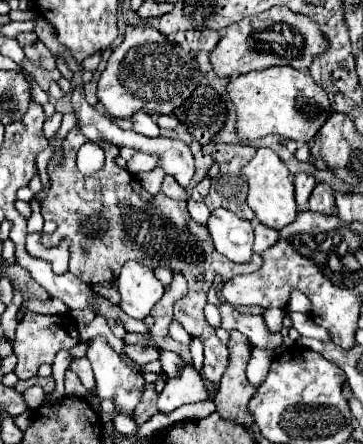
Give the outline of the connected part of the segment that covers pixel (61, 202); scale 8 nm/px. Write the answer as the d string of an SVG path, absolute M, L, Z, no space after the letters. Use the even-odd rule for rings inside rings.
M75 127L69 131L69 135L63 139L63 161L61 163L49 163L47 175L51 179L51 189L47 197L41 201L41 215L43 219L51 219L57 223L57 229L53 233L42 233L41 242L46 247L58 246L63 239L69 241L69 253L73 261L73 273L81 277L87 285L97 285L101 281L115 281L119 277L119 271L125 261L137 259L143 265L151 267L169 267L175 271L181 271L189 283L189 293L185 295L185 305L175 309L175 317L181 321L185 331L189 335L203 337L205 345L205 367L203 375L211 383L219 383L227 361L229 351L227 345L215 335L215 329L205 321L203 307L207 303L207 291L213 283L215 275L221 277L233 277L235 273L253 273L261 267L261 255L255 255L249 263L237 265L233 261L227 261L223 255L219 255L213 247L211 235L205 227L197 225L185 207L185 201L169 199L167 195L149 195L145 189L141 191L141 185L135 183L131 173L117 167L115 157L119 155L117 147L111 147L111 143L99 141L101 149L105 151L105 165L101 171L93 175L81 175L75 157L79 147L87 143L87 137ZM143 215L143 223L133 221L135 217ZM93 229L109 229L107 233L93 237Z

